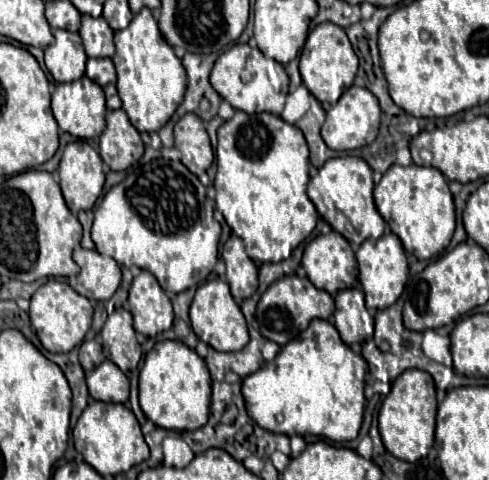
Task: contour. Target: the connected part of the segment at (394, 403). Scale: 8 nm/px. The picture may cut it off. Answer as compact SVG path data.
M407 370L403 372L391 386L389 396L383 400L379 410L379 434L383 444L395 458L417 462L427 456L433 446L435 436L435 414L437 414L437 398L435 384L431 376L423 370Z

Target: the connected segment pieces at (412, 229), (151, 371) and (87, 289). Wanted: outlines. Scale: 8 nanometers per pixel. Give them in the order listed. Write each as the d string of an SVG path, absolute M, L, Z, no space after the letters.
M393 164L375 186L375 206L393 234L399 236L407 254L419 260L439 256L451 242L455 230L455 206L445 176L437 168Z
M175 340L157 342L143 358L139 374L139 402L145 416L161 428L189 432L207 424L211 406L211 374L195 350Z
M81 246L73 252L75 264L81 268L75 290L91 300L109 300L121 284L121 268L111 256Z

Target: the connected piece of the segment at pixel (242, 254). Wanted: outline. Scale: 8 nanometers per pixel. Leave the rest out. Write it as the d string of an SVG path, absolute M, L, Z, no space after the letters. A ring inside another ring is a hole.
M231 236L221 252L221 258L227 266L227 284L235 300L245 300L255 294L257 288L257 266L247 256L243 240Z

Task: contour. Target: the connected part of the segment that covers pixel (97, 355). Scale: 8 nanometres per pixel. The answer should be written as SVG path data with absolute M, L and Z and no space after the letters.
M85 340L85 342L79 346L79 362L81 362L85 374L91 374L103 360L105 360L105 356L103 356L103 352L101 352L99 342L95 342L95 340Z

